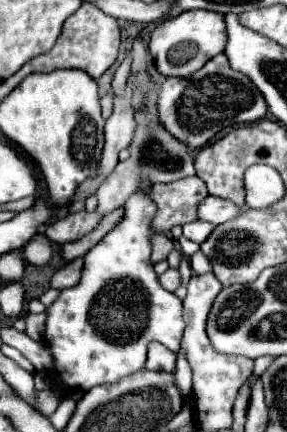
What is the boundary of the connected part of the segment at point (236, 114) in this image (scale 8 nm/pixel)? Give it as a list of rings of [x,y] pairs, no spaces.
[[[219,54],[189,78],[167,78],[157,100],[163,128],[191,148],[203,148],[217,132],[235,124],[249,124],[265,118],[267,104],[263,94],[241,72],[231,70],[227,56]]]

